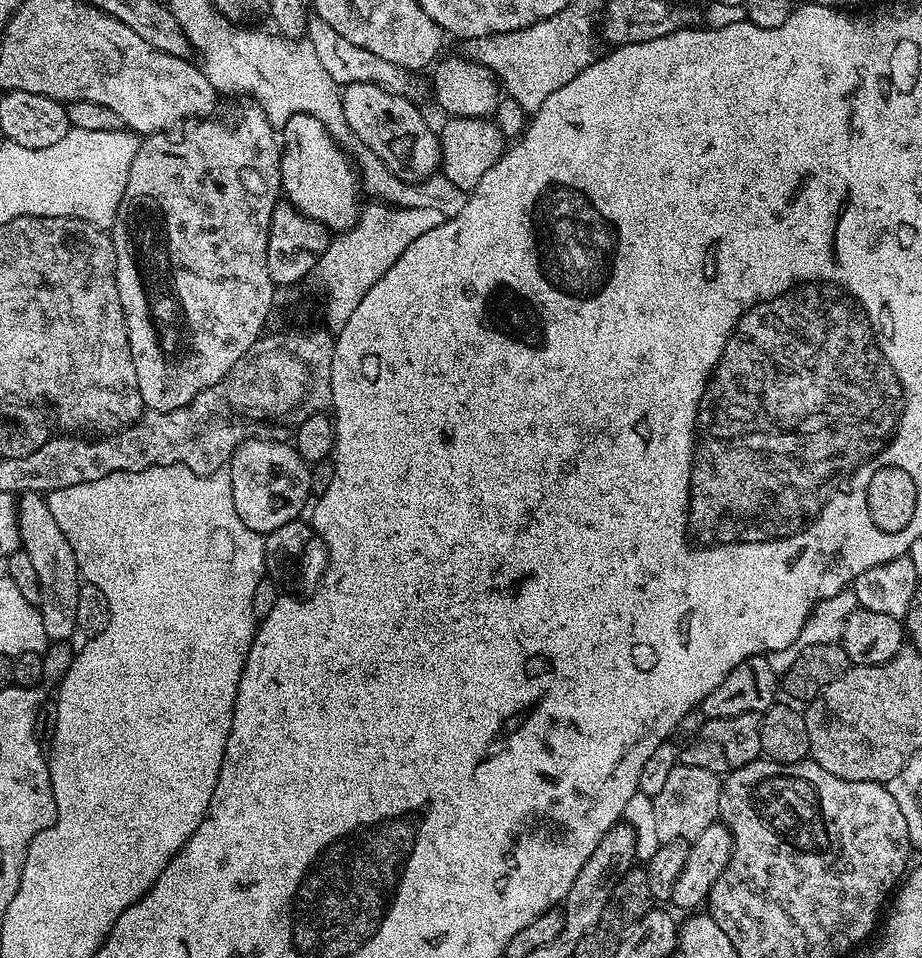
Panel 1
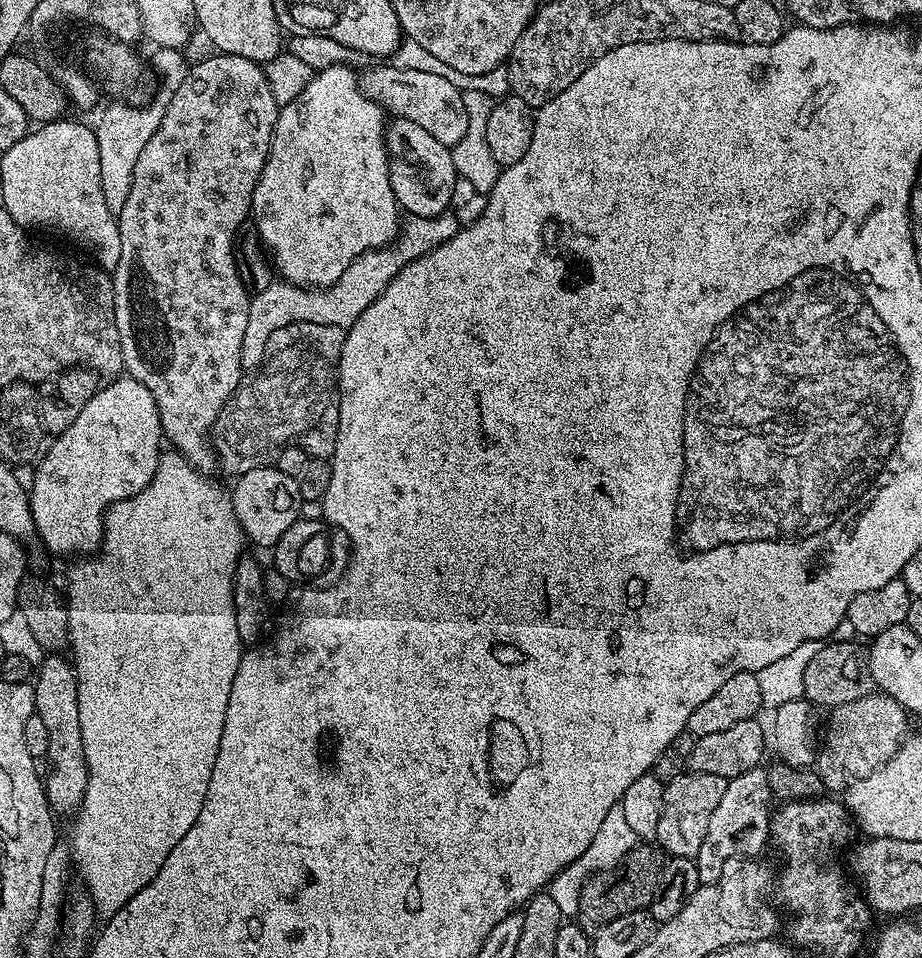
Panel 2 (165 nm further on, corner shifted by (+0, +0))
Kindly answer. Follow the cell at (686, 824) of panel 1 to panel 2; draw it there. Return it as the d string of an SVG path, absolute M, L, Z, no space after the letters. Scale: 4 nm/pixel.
M691 770L667 781L662 794L662 815L658 817L658 830L654 840L669 857L691 856L695 858L702 846L702 838L706 838L706 830L710 826L710 817L718 806L722 794L726 794L728 781L718 774L702 774Z

